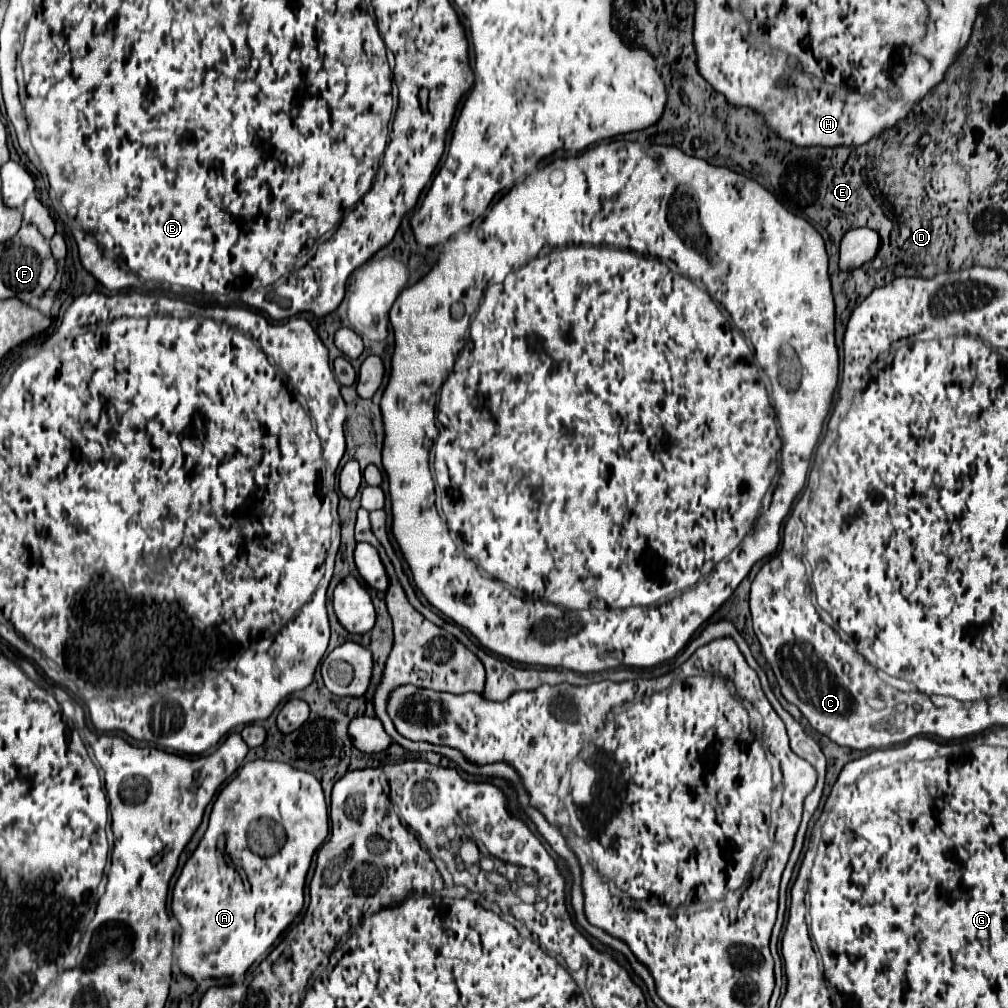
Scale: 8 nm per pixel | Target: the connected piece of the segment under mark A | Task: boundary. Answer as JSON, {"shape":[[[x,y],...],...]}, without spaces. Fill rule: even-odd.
{"shape":[[[250,761],[246,763],[234,779],[222,787],[218,793],[212,813],[210,813],[210,825],[198,843],[198,849],[192,853],[192,857],[186,861],[186,865],[180,871],[180,877],[176,879],[174,891],[172,891],[172,919],[180,927],[180,939],[176,947],[176,961],[182,975],[190,979],[210,981],[210,979],[240,979],[246,975],[250,965],[264,955],[276,939],[288,929],[288,925],[300,915],[304,907],[304,885],[306,885],[306,873],[310,869],[312,857],[316,849],[324,843],[326,835],[330,832],[330,821],[326,801],[322,787],[314,775],[308,771],[294,769],[288,763],[280,761]],[[270,817],[276,823],[280,823],[286,829],[286,845],[272,857],[258,857],[248,849],[246,843],[246,831],[250,821]],[[218,835],[228,835],[226,839],[226,853],[232,859],[234,865],[242,867],[248,875],[250,891],[244,889],[238,873],[226,863],[222,853],[216,847]]]}

